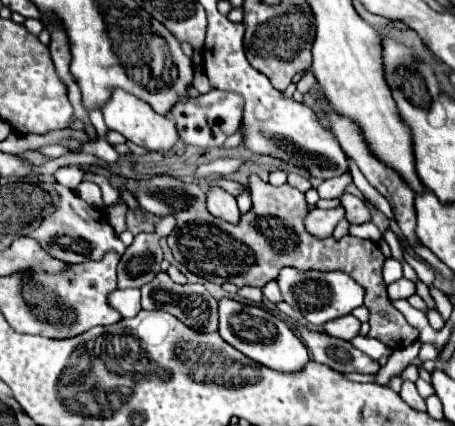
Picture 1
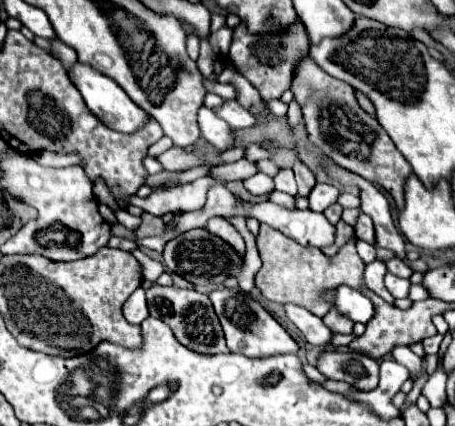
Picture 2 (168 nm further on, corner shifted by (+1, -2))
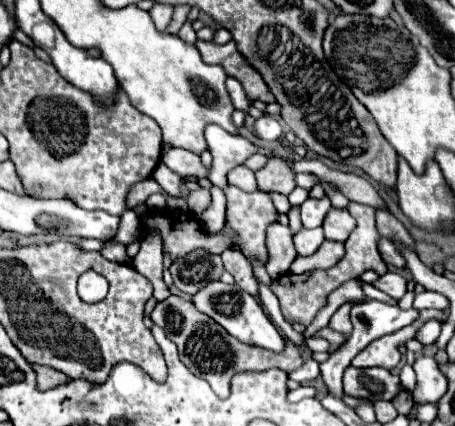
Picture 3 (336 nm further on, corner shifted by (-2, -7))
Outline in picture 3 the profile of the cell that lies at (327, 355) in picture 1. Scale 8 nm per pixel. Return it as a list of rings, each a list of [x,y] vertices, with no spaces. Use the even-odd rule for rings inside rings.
[[[354,368],[344,370],[344,392],[356,398],[392,400],[402,390],[400,378],[384,368]]]

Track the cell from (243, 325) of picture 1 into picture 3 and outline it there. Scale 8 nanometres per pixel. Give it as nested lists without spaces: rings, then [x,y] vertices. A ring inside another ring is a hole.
[[[210,282],[192,298],[192,302],[196,304],[196,308],[200,312],[214,318],[222,328],[226,328],[226,332],[230,336],[234,336],[236,340],[240,340],[244,344],[260,346],[260,348],[266,348],[266,350],[272,350],[272,352],[282,352],[286,348],[286,340],[280,336],[276,326],[264,314],[260,302],[254,296],[240,290],[238,286],[228,286],[228,284],[222,284],[222,282]]]

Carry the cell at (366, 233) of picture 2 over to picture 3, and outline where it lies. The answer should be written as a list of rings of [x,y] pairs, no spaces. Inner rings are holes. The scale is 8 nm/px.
[[[384,236],[378,238],[378,250],[380,250],[380,256],[382,256],[384,262],[388,262],[388,264],[392,264],[396,268],[404,268],[402,254],[392,246],[392,242],[388,238],[384,238]]]

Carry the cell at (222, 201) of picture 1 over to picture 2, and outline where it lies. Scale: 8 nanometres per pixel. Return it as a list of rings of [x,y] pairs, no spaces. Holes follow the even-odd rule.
[[[211,217],[209,223],[207,223],[207,231],[217,235],[219,239],[223,239],[225,243],[229,243],[239,257],[245,255],[245,241],[243,241],[243,237],[237,233],[237,229],[227,219]]]

